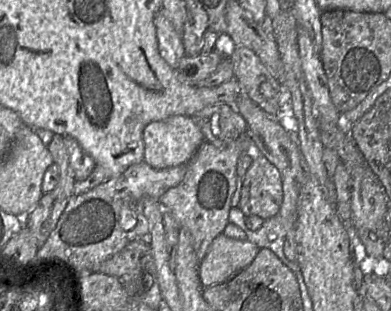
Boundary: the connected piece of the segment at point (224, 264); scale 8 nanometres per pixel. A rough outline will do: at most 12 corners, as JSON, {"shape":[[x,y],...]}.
{"shape":[[218,235],[199,263],[203,288],[225,282],[261,248]]}

